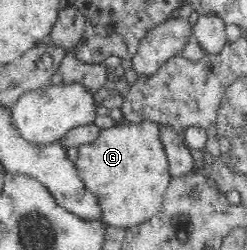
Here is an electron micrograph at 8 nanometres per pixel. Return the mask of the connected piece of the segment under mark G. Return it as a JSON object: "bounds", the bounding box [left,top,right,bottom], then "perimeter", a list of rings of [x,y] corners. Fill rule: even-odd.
{"bounds":[75,120,172,229],"perimeter":[[[149,120],[116,124],[101,129],[92,142],[77,148],[75,164],[81,180],[98,200],[108,226],[125,229],[147,226],[161,212],[164,194],[172,181],[160,126]]]}

